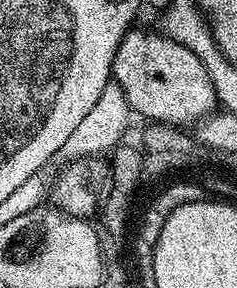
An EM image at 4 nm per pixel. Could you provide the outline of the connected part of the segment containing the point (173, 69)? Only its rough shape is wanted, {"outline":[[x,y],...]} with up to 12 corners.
{"outline":[[131,29],[112,82],[130,112],[196,123],[218,106],[191,49]]}

